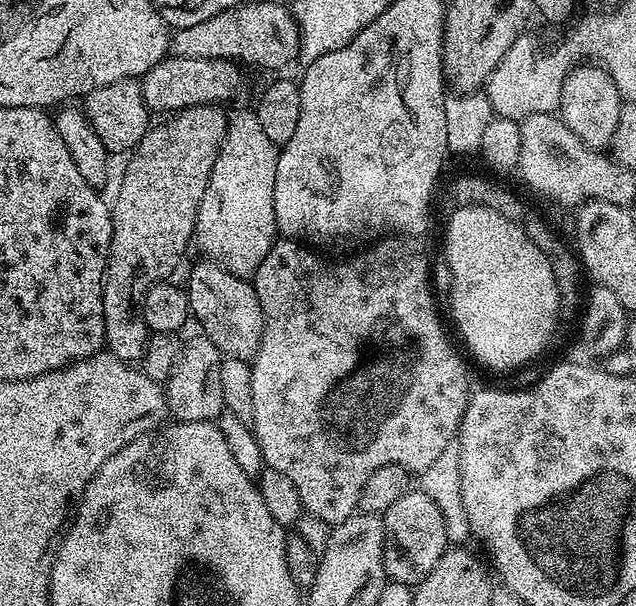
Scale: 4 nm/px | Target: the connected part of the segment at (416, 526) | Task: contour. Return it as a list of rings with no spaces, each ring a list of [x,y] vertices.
[[[420,489],[406,491],[383,516],[385,525],[385,574],[394,583],[416,585],[422,583],[444,557],[449,538],[443,525],[439,505]]]

